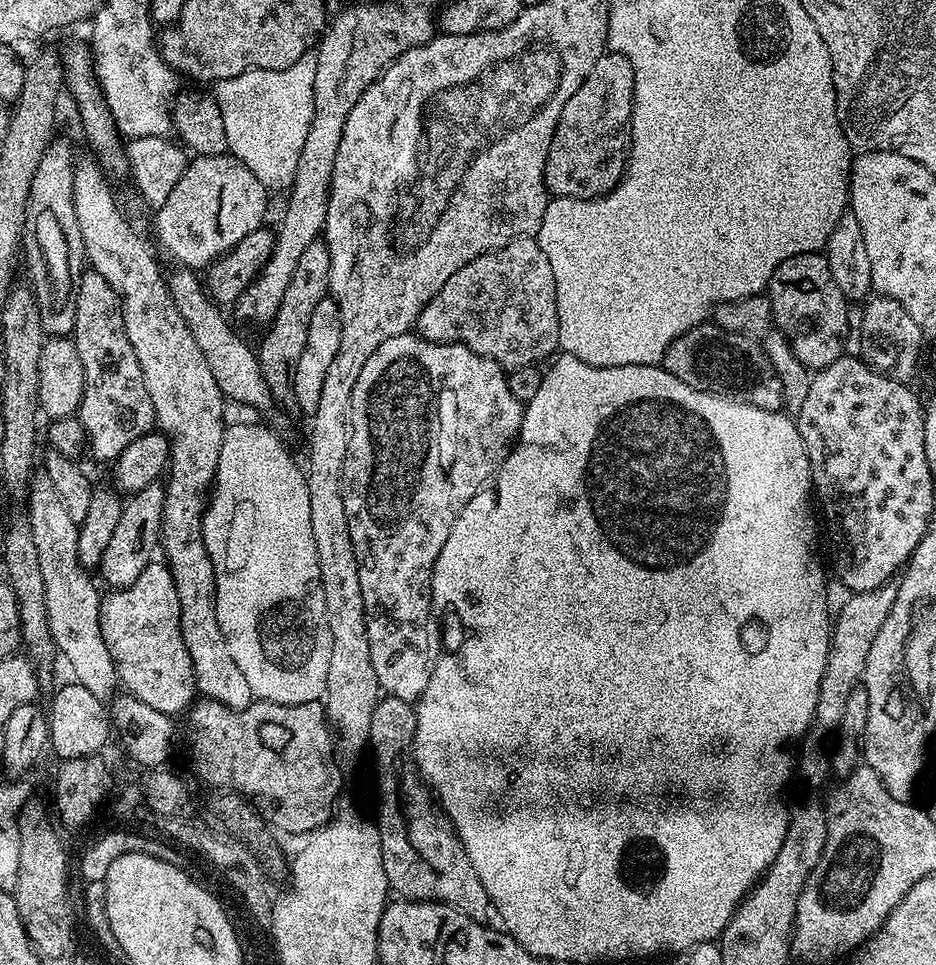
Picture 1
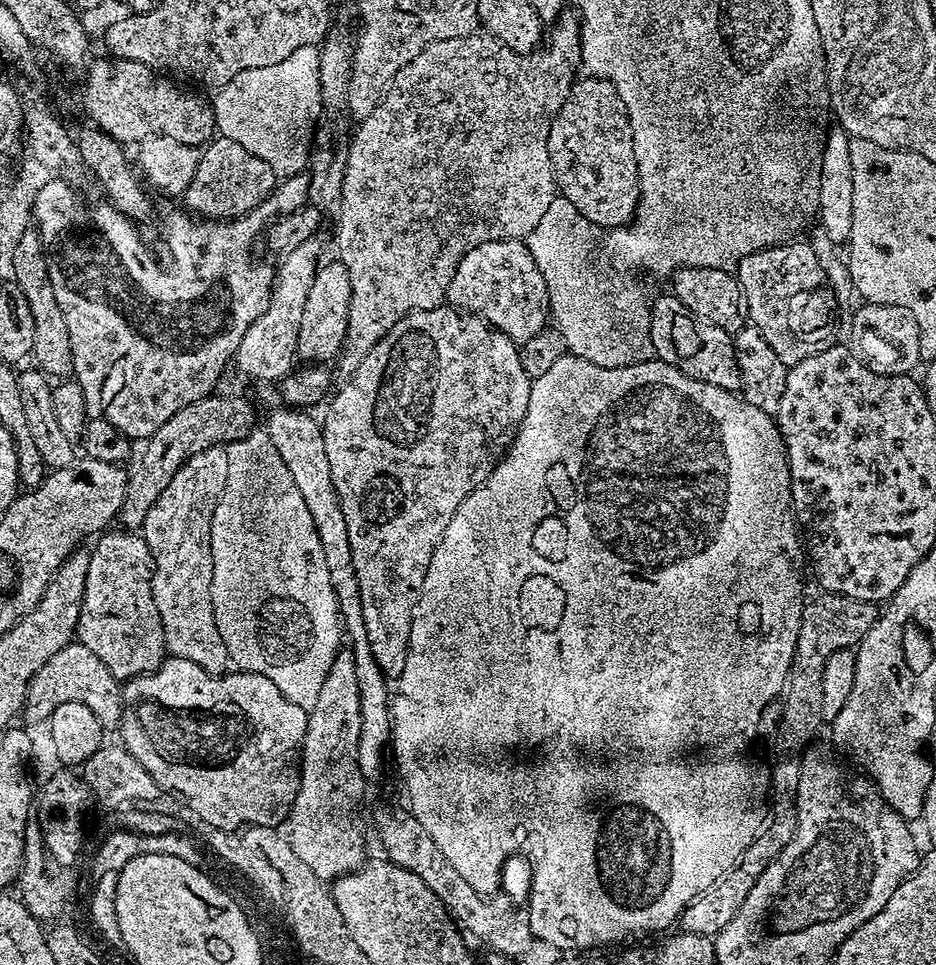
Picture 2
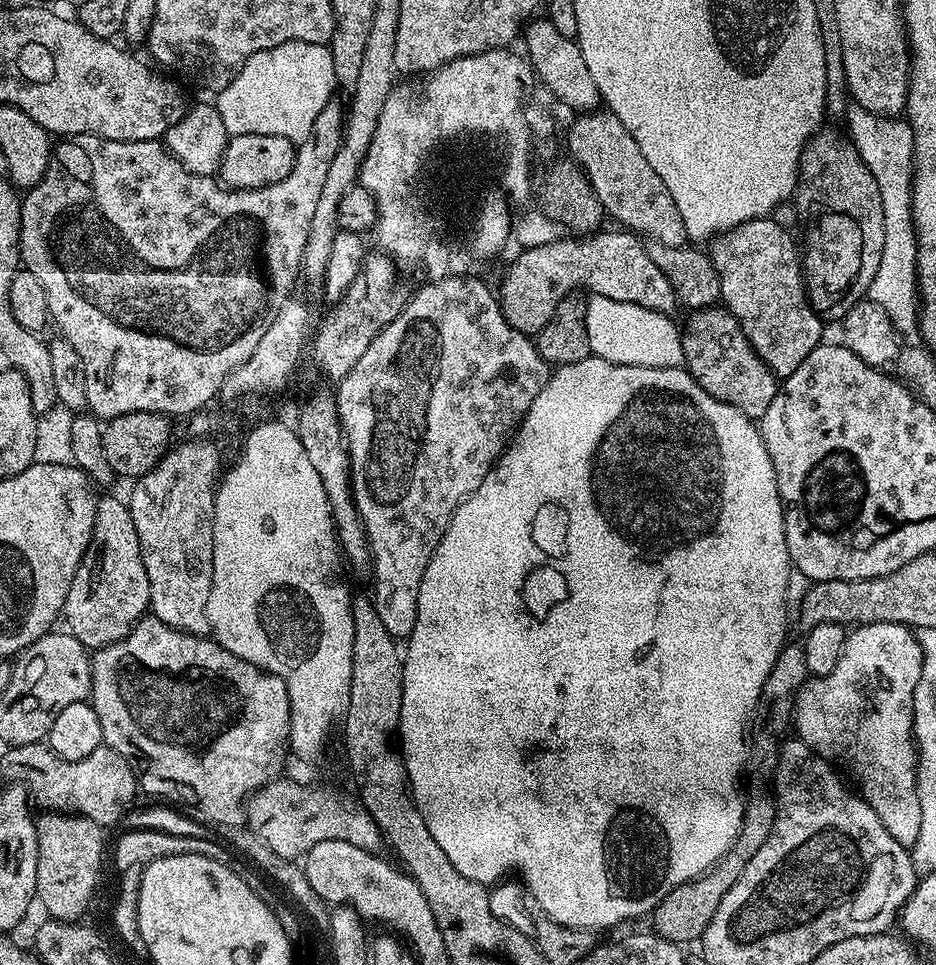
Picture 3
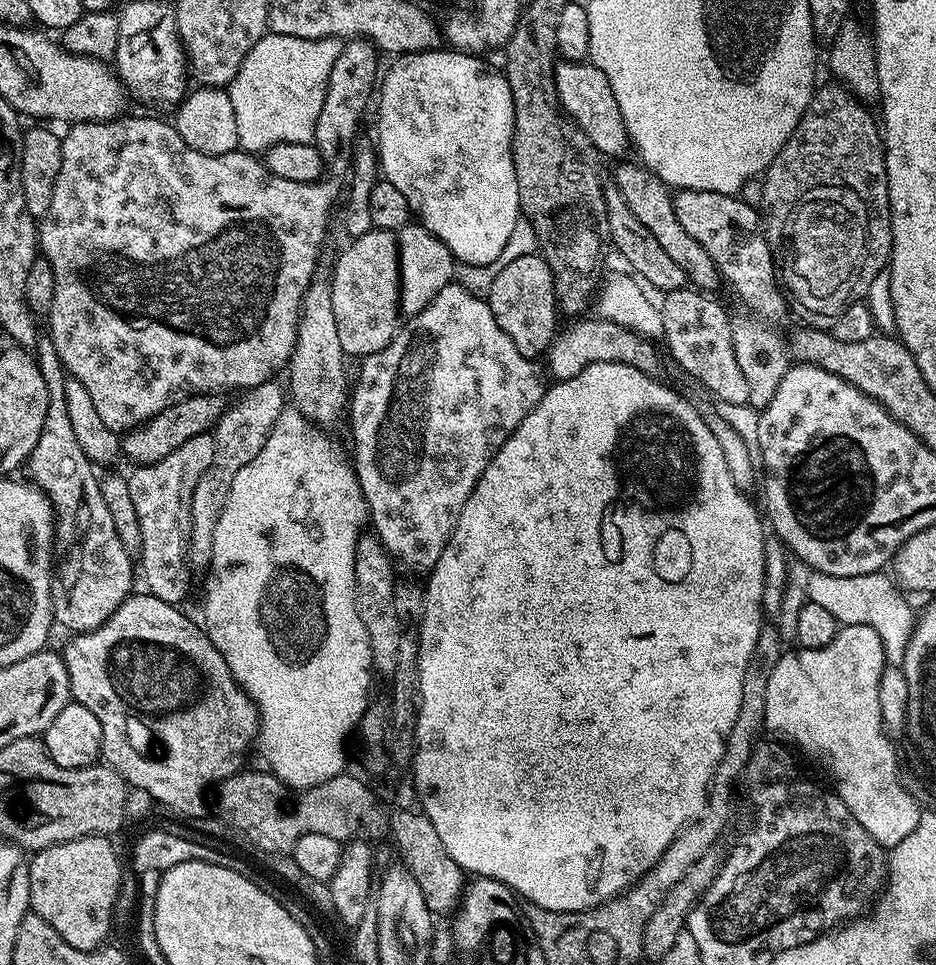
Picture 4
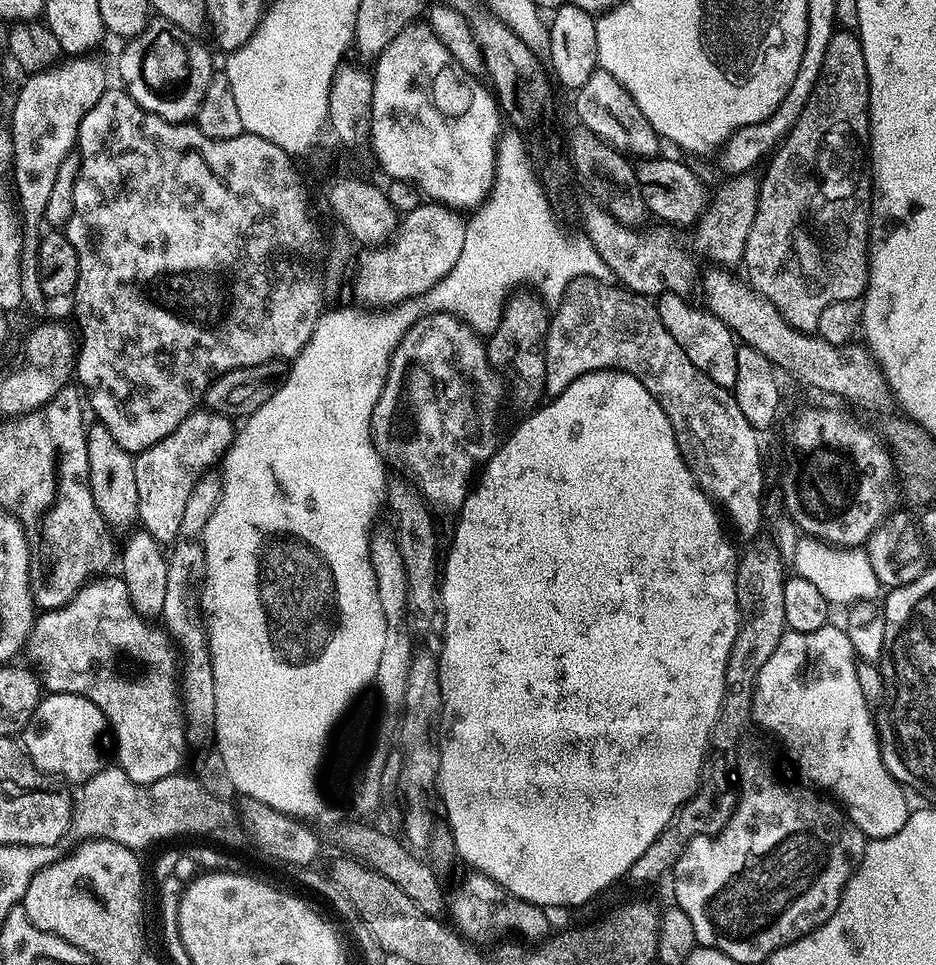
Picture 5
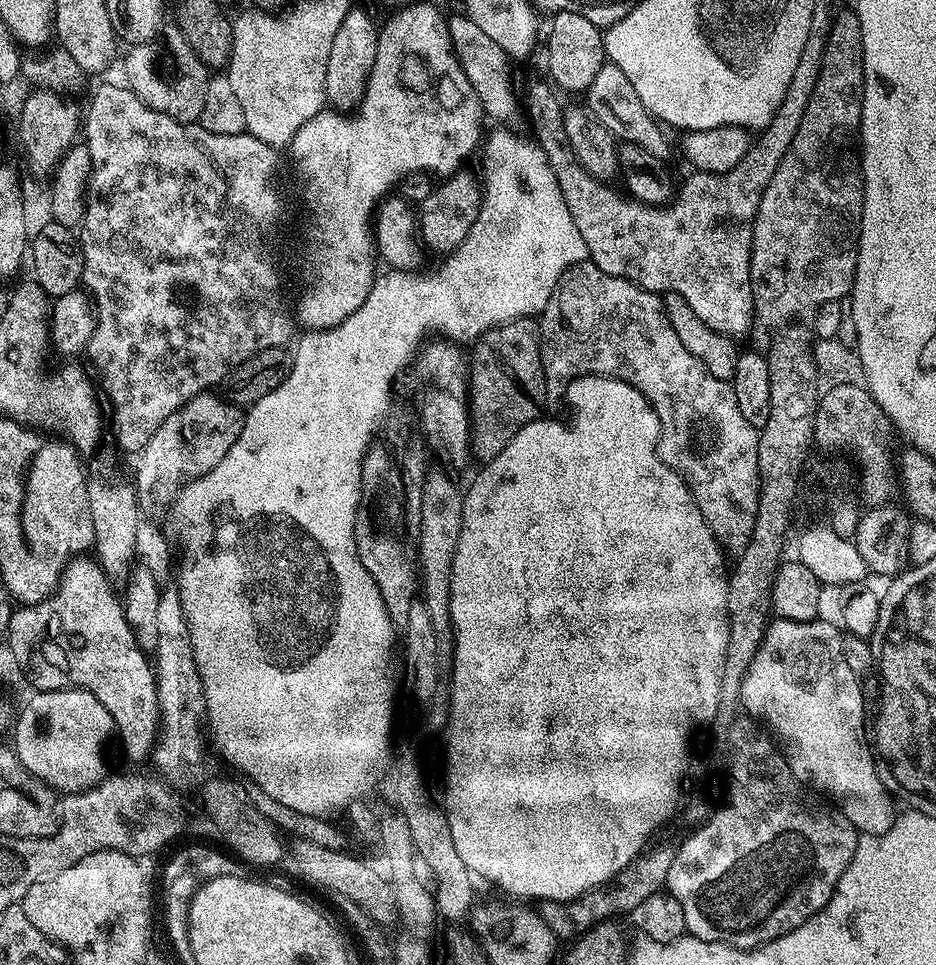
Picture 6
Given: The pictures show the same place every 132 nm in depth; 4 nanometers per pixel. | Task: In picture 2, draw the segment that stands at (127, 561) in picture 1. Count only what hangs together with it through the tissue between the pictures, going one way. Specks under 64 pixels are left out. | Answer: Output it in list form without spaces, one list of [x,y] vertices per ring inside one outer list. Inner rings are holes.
[[[220,395],[204,396],[198,402],[190,402],[190,406],[182,406],[174,418],[162,422],[156,433],[148,437],[136,468],[130,468],[128,472],[126,498],[119,515],[123,527],[130,530],[143,529],[146,514],[150,514],[158,498],[162,498],[162,490],[170,486],[170,478],[174,478],[174,474],[188,463],[190,457],[197,456],[207,448],[227,446],[252,435],[257,424],[251,402],[240,396]]]

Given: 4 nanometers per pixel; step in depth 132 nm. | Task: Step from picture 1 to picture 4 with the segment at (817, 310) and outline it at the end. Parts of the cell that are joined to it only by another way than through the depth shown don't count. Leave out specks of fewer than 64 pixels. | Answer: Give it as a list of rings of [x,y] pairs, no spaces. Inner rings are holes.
[[[686,188],[673,195],[672,205],[678,222],[682,222],[690,238],[714,258],[723,283],[732,287],[733,294],[744,307],[744,316],[732,316],[734,358],[738,358],[738,366],[750,386],[748,404],[762,410],[770,398],[774,398],[778,382],[782,382],[790,367],[790,344],[785,337],[784,340],[780,337],[780,323],[790,313],[790,304],[778,279],[761,213],[740,199],[744,198]]]

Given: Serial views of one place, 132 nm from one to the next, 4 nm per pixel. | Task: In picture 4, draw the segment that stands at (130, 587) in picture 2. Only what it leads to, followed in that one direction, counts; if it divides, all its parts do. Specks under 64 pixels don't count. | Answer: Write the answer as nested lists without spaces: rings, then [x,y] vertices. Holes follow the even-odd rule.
[[[62,382],[53,383],[50,388],[48,413],[44,428],[38,438],[38,446],[28,455],[26,472],[29,472],[31,483],[47,494],[56,517],[56,535],[54,548],[58,553],[58,563],[54,568],[52,581],[52,615],[55,623],[69,628],[69,633],[89,632],[102,626],[122,606],[126,597],[133,595],[132,560],[133,557],[122,546],[118,538],[118,530],[114,530],[114,518],[110,518],[110,510],[106,510],[106,502],[102,502],[102,490],[97,469],[91,460],[86,458],[78,438],[74,438],[74,426],[70,426],[70,417],[66,415],[66,388]]]

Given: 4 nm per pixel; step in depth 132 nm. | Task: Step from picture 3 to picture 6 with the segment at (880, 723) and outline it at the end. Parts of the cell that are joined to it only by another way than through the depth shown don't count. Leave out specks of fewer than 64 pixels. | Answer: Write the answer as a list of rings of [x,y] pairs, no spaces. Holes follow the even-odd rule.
[[[824,618],[806,622],[773,619],[764,630],[754,658],[747,661],[745,668],[748,669],[740,684],[740,700],[744,703],[743,711],[767,725],[771,735],[782,745],[790,770],[801,784],[827,797],[856,827],[857,833],[886,834],[897,818],[897,813],[892,812],[894,797],[886,790],[876,769],[876,760],[866,739],[866,711],[860,680],[854,670],[846,666],[842,632],[833,624],[827,624]]]

